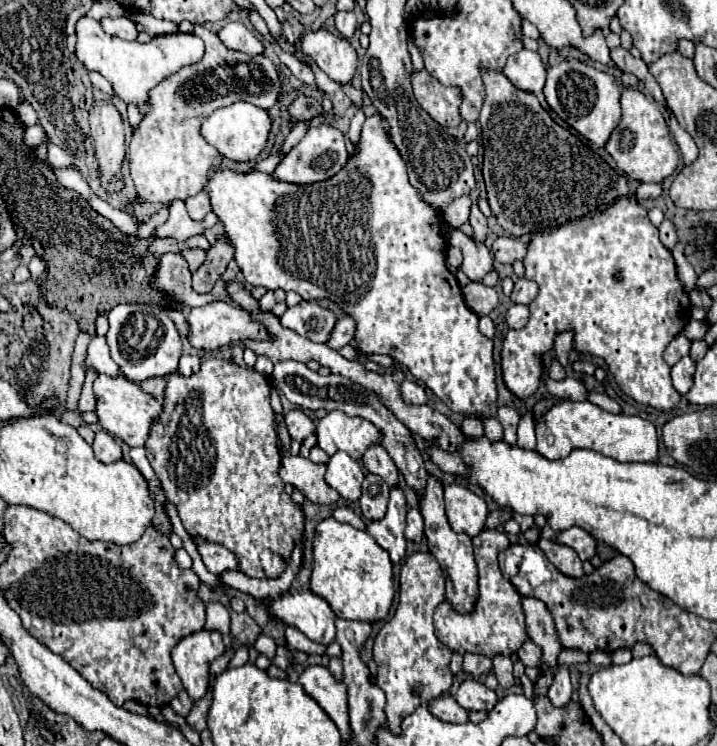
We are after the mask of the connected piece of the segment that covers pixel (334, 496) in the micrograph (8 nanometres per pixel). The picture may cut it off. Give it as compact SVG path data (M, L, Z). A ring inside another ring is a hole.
M284 455L280 477L284 483L294 485L312 503L336 503L340 495L324 481L326 465L312 463L302 455Z

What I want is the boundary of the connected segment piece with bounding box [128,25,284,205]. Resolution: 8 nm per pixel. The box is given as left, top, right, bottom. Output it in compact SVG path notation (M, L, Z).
M194 25L194 33L200 35L202 41L206 43L206 53L204 53L202 61L194 63L192 67L184 67L184 71L178 71L176 75L172 75L172 79L164 79L164 83L160 83L152 89L152 95L150 95L152 111L148 115L144 115L144 119L142 119L140 127L134 131L132 143L130 143L130 157L128 157L130 159L130 175L136 183L136 191L152 203L166 205L166 203L172 203L174 199L186 201L190 195L196 195L198 191L202 191L204 179L208 177L208 173L220 165L220 153L212 145L208 145L204 141L204 137L200 135L200 125L208 115L212 115L218 107L226 107L236 101L246 101L256 107L270 109L278 101L282 83L284 83L282 75L278 75L276 65L268 57L264 57L264 55L250 57L240 51L230 51L224 47L224 43L218 39L218 35L204 29L202 25Z

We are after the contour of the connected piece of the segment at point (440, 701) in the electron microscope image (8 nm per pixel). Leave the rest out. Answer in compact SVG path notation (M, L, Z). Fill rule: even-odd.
M442 695L438 699L432 699L428 703L428 709L440 721L448 721L448 723L466 723L468 721L468 711L462 709L456 703L456 699L450 695Z

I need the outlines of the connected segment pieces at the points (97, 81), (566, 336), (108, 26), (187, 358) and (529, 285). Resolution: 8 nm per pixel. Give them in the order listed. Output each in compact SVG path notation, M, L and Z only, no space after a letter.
M92 71L90 73L90 81L92 81L92 85L94 87L98 87L102 93L106 93L106 95L110 95L110 97L114 97L114 91L112 91L112 87L110 87L110 83L100 75L100 73L96 73L96 71Z
M566 331L562 335L556 337L556 343L554 343L554 351L558 355L558 361L560 364L567 368L569 365L568 354L573 349L574 334L572 331Z
M128 17L102 19L100 23L102 23L102 29L104 29L108 35L114 35L114 37L120 37L120 39L126 39L126 41L136 41L136 39L138 39L136 25L134 25Z
M182 355L180 357L180 365L178 365L178 373L188 377L192 373L196 373L200 369L200 359L198 357L192 357L192 355Z
M518 279L518 281L514 283L514 291L512 291L510 299L512 299L514 303L528 305L530 301L536 299L536 295L538 295L536 283L532 283L532 281L528 281L528 279Z

